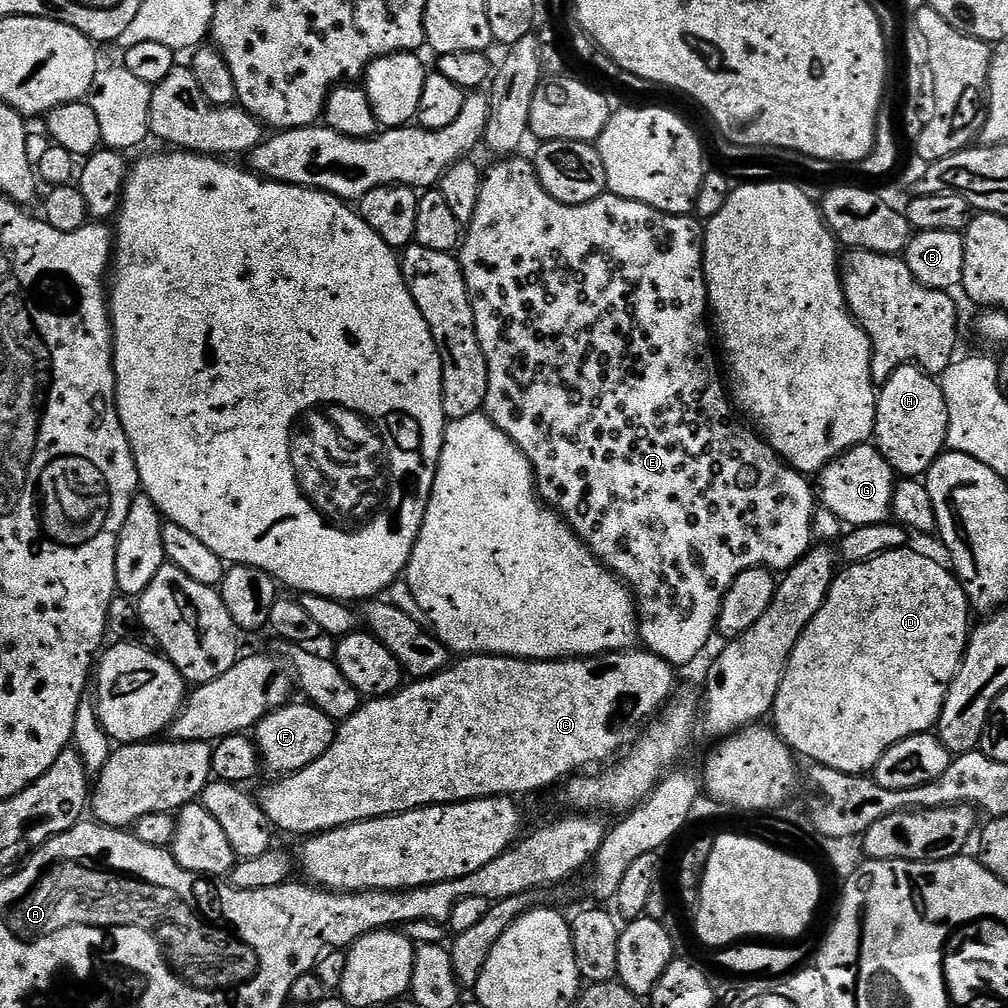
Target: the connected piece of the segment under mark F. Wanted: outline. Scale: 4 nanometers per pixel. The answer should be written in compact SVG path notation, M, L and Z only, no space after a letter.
M289 702L269 716L263 716L254 729L254 739L265 769L276 774L291 774L310 766L336 741L337 725L311 702Z

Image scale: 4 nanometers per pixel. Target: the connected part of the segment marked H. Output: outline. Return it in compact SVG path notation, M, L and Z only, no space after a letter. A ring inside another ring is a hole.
M904 364L879 389L876 398L877 450L900 478L920 478L947 445L948 414L941 381L915 364Z

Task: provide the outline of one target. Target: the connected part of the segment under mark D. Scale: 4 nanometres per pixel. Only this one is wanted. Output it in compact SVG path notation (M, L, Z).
M911 547L899 548L893 552L884 552L861 564L845 567L836 577L832 589L828 591L826 602L818 614L806 626L806 630L798 638L794 650L788 659L788 668L778 690L776 707L774 709L774 727L787 741L788 747L796 753L797 757L808 759L812 764L821 764L834 770L842 770L846 774L868 774L875 769L876 763L898 742L919 732L932 732L940 722L944 703L947 700L948 690L952 680L959 672L963 662L964 652L967 650L970 635L968 612L970 605L964 587L956 579L956 573L951 567L939 564L932 556L924 552L912 552Z

